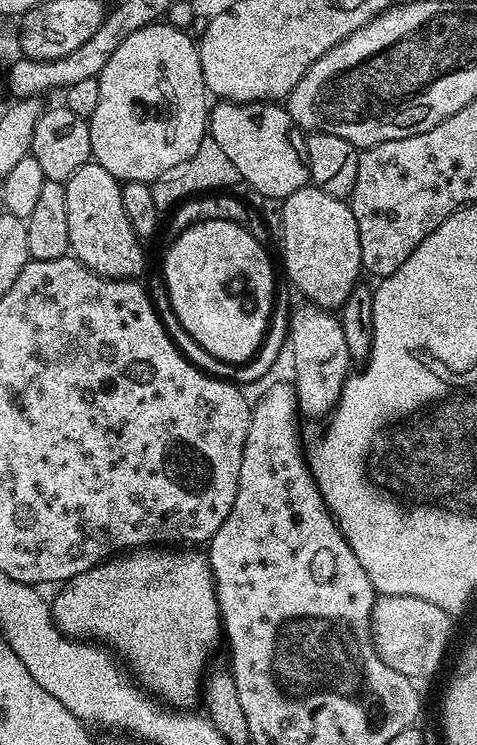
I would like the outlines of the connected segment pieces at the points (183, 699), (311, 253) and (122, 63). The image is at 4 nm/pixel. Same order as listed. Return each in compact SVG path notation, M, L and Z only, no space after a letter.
M132 550L63 581L58 591L50 607L52 619L64 635L107 646L126 664L128 662L127 667L147 691L173 707L190 708L199 701L208 655L222 640L216 583L203 551Z
M305 186L294 190L294 194L290 194L283 200L284 209L282 210L282 241L284 240L284 268L288 271L288 276L292 279L292 284L298 291L304 295L309 301L315 302L329 310L338 310L346 302L346 298L350 298L350 294L358 287L359 276L362 276L362 246L358 238L358 222L352 213L352 206L348 200L339 200L330 194L326 194L322 190L318 190L314 186Z
M167 22L147 24L145 28L134 30L134 34L130 34L125 38L122 46L118 46L118 50L114 50L110 62L106 62L106 66L102 66L98 77L100 82L98 86L98 107L96 107L92 116L87 117L88 129L90 130L90 146L92 147L92 160L97 164L101 164L106 170L110 170L110 174L118 181L154 181L159 176L164 176L166 170L174 170L174 166L178 166L178 162L186 162L186 158L190 158L190 154L194 154L194 150L198 150L198 146L202 146L202 142L206 139L210 93L206 82L202 78L202 62L200 61L200 50L197 41L193 37L191 40L188 35L189 33L185 29L176 28Z

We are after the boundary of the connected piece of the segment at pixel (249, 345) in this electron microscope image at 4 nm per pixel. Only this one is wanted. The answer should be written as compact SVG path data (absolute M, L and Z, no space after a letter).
M207 220L198 222L186 230L175 233L172 245L168 248L168 253L164 256L164 284L168 287L168 300L172 303L172 312L176 315L178 323L184 327L182 330L184 336L194 338L198 346L202 346L214 358L225 360L228 364L241 365L245 360L249 360L253 354L260 349L260 344L264 341L264 334L268 330L268 321L272 319L272 302L274 293L272 293L272 260L268 257L268 252L264 249L265 245L252 235L251 231L245 225L235 224L229 220Z

